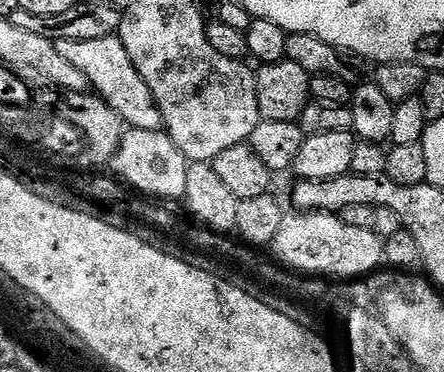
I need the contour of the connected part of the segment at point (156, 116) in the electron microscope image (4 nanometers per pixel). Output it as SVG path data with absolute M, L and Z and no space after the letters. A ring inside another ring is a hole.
M118 34L101 37L101 41L61 41L54 40L57 53L69 61L69 65L79 69L87 78L90 90L100 95L114 111L122 117L128 128L136 131L161 131L163 118L161 109L153 101L153 93L149 93L149 85L141 81L133 61L129 61L129 53L125 53L125 45L121 45Z

